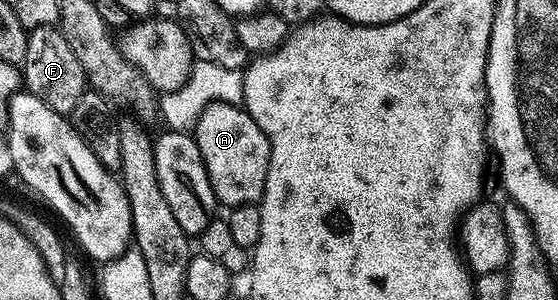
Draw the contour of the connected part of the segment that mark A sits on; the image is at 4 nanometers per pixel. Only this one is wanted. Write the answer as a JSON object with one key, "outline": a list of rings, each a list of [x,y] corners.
{"outline":[[[213,102],[200,112],[192,133],[200,148],[215,199],[221,205],[223,202],[226,208],[261,203],[264,180],[270,167],[270,145],[268,136],[260,124],[252,120],[250,113],[232,102]]]}

